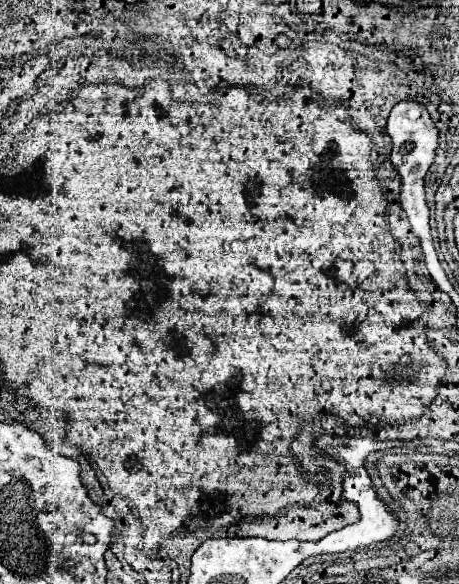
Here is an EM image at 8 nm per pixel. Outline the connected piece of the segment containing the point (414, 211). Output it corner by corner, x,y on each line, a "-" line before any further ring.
399,101
387,119
387,133
393,141
393,151
391,151
391,163
395,171
401,175
401,193
399,193
399,205
407,213
411,231
419,237
421,249
425,255
437,255
433,249
431,241
431,231
429,231
429,207
425,203
425,189
423,189
423,179
433,163
435,149
437,149
437,135
439,129
431,121
425,105
415,103
415,101

